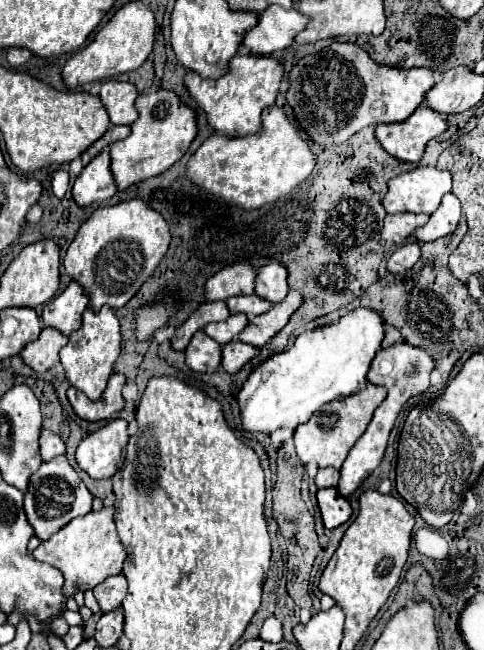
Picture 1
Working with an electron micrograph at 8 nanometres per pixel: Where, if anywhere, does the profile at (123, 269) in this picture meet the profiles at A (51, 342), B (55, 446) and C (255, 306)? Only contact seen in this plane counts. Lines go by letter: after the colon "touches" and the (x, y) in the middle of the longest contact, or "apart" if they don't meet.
A: apart
B: apart
C: apart

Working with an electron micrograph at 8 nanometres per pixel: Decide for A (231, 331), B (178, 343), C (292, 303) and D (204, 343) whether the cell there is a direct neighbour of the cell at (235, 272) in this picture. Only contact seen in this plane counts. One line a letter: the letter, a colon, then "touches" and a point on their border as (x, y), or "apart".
A: apart
B: touches (216, 300)
C: apart
D: apart

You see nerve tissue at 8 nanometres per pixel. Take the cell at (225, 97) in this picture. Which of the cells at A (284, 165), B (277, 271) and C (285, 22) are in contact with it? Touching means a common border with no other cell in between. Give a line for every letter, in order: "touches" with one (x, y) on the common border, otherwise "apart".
A: touches (248, 133)
B: apart
C: touches (259, 55)

